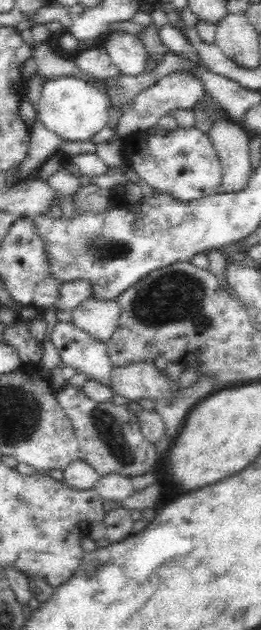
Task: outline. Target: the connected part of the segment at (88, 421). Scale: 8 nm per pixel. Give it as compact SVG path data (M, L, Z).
M64 386L54 392L64 412L70 417L79 442L79 459L90 464L100 476L118 473L135 477L152 472L158 462L155 444L142 434L137 416L126 405L96 402L83 389Z

